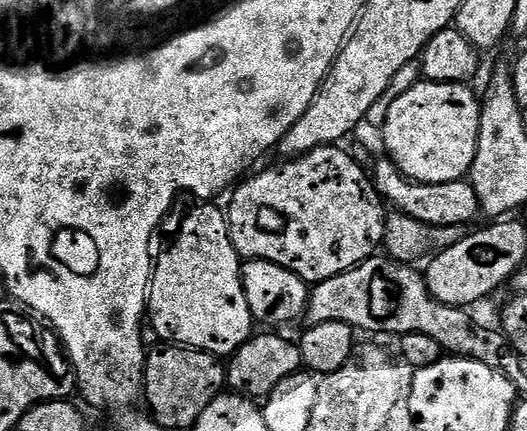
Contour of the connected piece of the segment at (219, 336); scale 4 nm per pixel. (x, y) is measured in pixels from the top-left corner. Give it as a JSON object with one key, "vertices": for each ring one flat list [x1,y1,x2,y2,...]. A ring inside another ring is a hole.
{"vertices":[[227,231,224,234,224,251,204,251,204,263,198,267,190,253,182,253,182,259,157,256,154,261,152,285,148,292,147,322,152,322,157,340,168,345,193,347,196,351,208,351,217,357,231,357,254,334,254,320,242,285,242,257,236,252,234,241]]}

